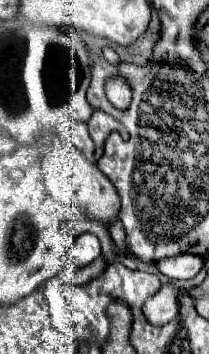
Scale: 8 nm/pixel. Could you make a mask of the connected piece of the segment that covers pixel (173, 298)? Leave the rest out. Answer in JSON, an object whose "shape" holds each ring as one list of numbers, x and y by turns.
{"shape":[[161,288,155,298,149,298,143,306,143,314,151,324,167,324,179,316,179,288]]}

